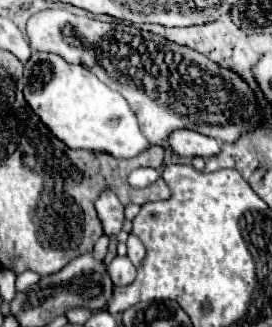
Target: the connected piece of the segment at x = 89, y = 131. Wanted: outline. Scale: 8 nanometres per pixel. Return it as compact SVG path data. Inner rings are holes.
M36 51L24 65L24 77L30 79L30 87L24 91L28 105L36 111L36 115L42 119L42 123L68 147L104 151L114 157L128 159L128 157L136 157L140 151L144 151L144 147L150 145L148 139L140 133L136 115L130 111L126 99L120 93L106 87L90 69L86 69L82 65L72 65L54 53L38 53Z

